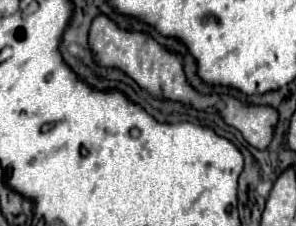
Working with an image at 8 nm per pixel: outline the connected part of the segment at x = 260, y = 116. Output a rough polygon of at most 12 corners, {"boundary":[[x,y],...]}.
{"boundary":[[227,97],[219,111],[245,141],[265,149],[279,121],[269,105]]}

